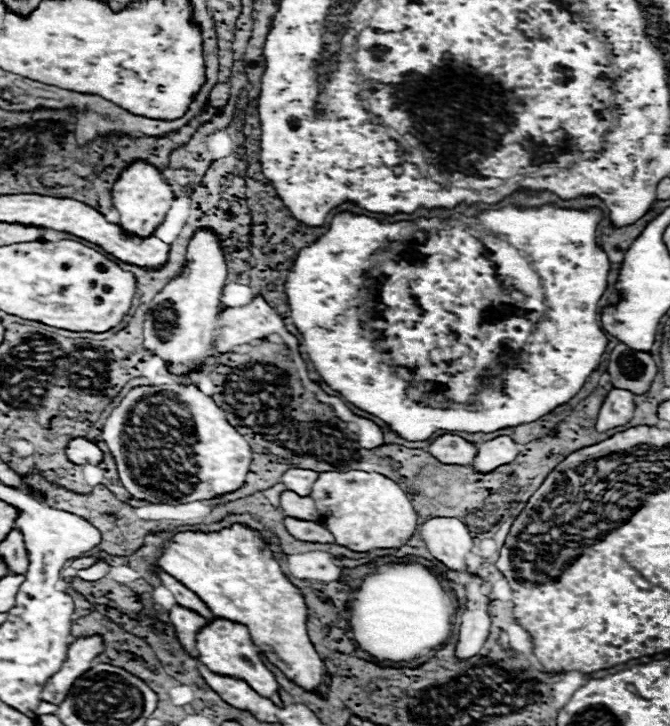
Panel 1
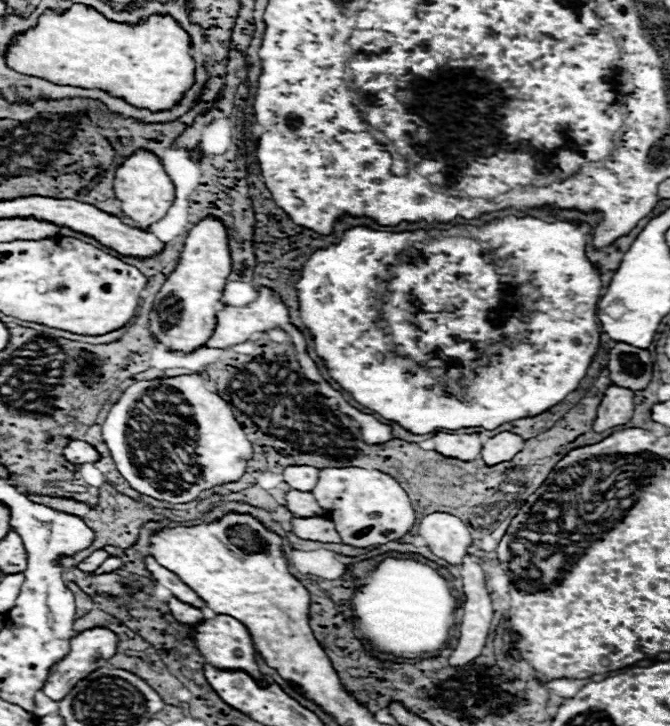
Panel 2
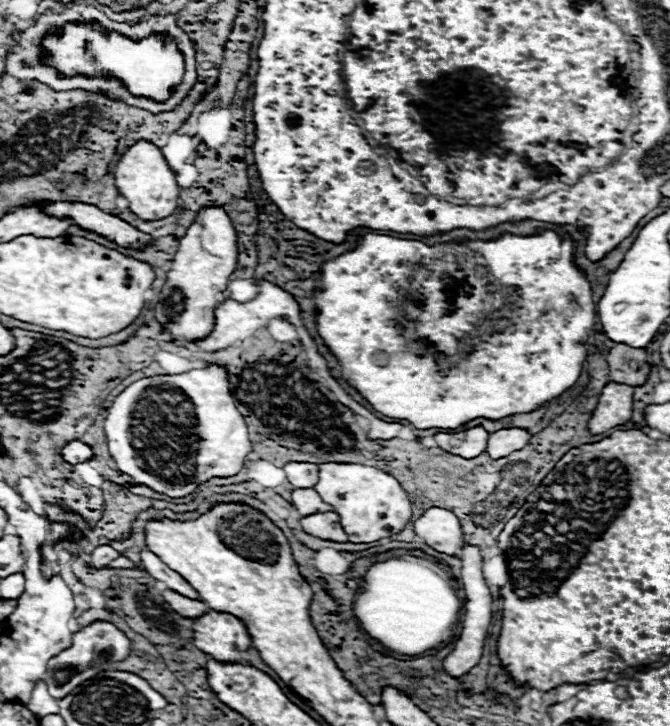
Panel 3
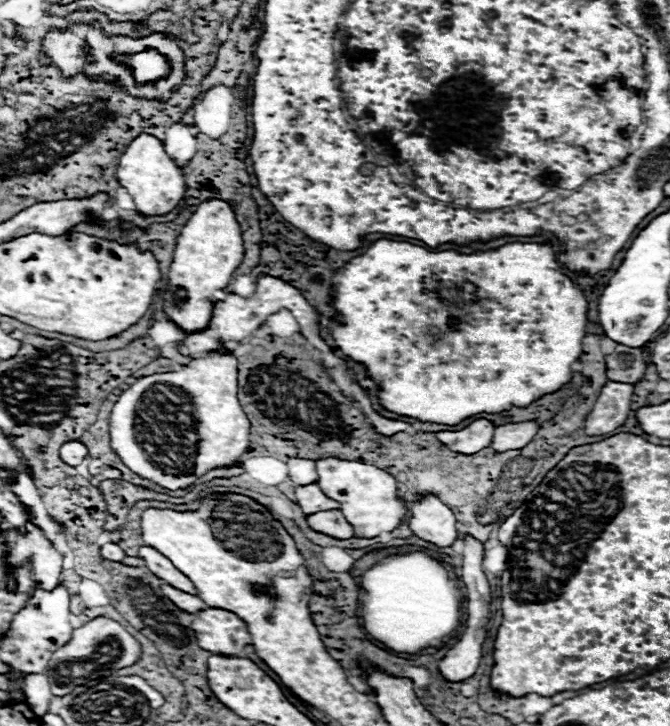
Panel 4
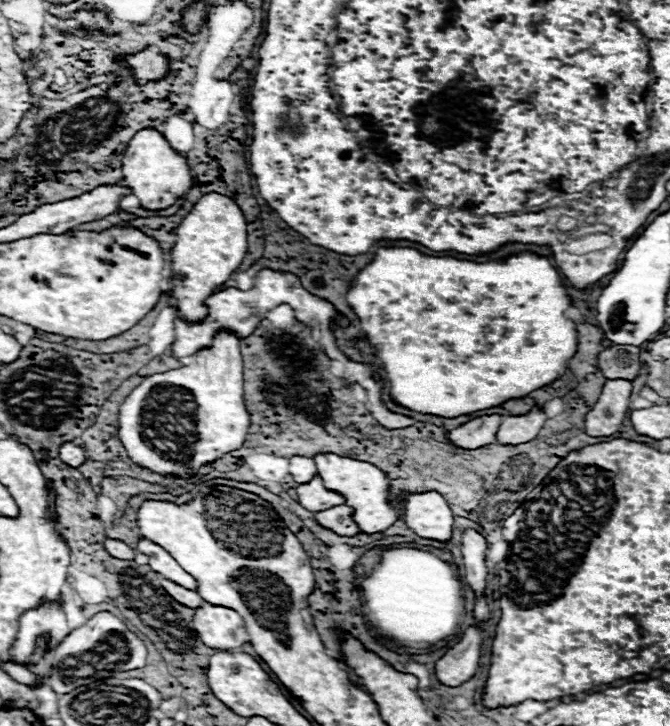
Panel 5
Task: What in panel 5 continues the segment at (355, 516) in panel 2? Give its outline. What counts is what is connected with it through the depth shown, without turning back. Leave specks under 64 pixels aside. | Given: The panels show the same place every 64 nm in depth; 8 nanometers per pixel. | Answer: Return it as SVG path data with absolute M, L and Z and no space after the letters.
M316 454L314 462L324 486L328 486L328 490L336 490L336 494L344 494L344 504L352 506L352 518L360 526L360 532L384 532L398 520L398 508L390 500L390 480L380 468L336 454Z

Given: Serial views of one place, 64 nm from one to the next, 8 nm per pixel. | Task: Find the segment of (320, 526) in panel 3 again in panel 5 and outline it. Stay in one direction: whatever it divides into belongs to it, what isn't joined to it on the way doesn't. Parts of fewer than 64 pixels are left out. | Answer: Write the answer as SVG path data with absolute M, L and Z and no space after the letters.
M342 504L342 506L334 506L334 508L314 514L314 520L322 528L330 528L338 536L354 536L354 534L358 534L358 526L354 524L350 514L352 514L352 510Z

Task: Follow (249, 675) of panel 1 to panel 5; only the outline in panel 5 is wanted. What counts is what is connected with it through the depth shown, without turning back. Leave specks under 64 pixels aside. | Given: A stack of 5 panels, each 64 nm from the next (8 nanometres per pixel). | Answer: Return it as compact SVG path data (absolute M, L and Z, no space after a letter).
M204 604L192 618L192 630L204 646L214 650L238 650L244 642L250 642L244 620L224 606Z

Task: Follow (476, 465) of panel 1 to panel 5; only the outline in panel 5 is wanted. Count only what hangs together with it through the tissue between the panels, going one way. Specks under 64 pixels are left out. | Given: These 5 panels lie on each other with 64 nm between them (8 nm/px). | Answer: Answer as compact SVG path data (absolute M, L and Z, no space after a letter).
M530 410L526 416L506 416L496 434L496 444L524 444L538 436L546 422L546 414L540 410Z

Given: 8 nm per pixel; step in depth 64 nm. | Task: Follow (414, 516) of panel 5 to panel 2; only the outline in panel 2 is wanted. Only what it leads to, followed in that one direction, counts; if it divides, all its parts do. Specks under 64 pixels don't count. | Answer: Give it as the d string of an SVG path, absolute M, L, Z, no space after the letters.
M434 512L422 518L418 524L418 534L426 540L432 554L454 566L462 564L468 548L472 546L468 526L460 518L444 512Z

